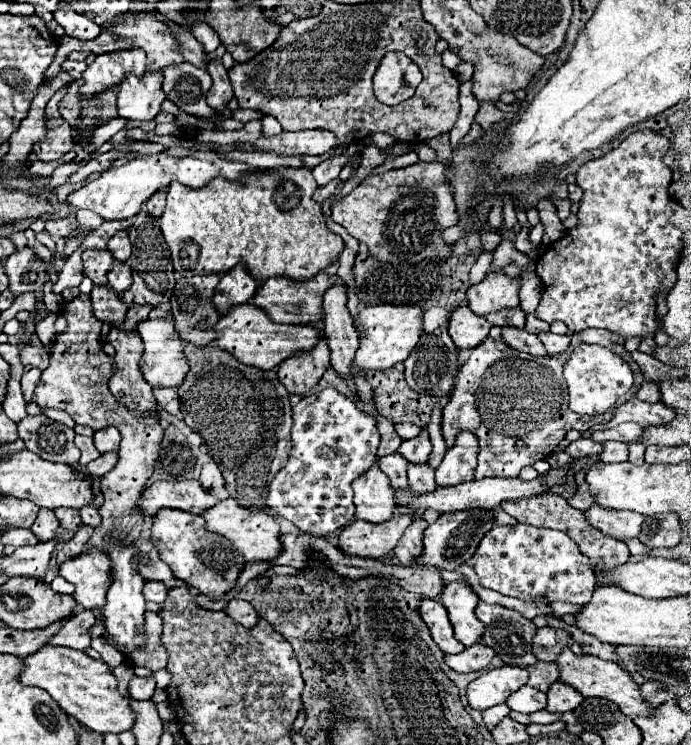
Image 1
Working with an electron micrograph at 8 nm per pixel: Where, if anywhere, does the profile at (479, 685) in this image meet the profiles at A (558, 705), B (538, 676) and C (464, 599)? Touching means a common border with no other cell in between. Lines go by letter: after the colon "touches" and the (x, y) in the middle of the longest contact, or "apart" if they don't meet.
A: apart
B: touches (528, 675)
C: apart

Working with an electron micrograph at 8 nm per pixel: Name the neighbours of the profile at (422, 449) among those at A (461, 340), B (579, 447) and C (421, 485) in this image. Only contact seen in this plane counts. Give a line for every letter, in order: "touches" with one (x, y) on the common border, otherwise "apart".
A: apart
B: apart
C: touches (417, 462)

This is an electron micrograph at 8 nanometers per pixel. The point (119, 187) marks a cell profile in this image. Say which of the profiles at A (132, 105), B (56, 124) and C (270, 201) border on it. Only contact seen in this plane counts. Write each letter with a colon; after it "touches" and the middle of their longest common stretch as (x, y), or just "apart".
A: apart
B: apart
C: touches (209, 180)

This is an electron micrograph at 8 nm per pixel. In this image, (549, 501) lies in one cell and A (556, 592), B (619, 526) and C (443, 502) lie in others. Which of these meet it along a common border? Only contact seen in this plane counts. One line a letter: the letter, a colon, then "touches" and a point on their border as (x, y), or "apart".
A: touches (562, 532)
B: touches (600, 530)
C: touches (524, 497)

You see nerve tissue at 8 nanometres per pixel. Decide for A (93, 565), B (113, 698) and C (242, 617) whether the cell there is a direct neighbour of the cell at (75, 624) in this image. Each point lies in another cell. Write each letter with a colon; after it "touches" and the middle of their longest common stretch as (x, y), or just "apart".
A: touches (86, 608)
B: touches (66, 646)
C: apart

